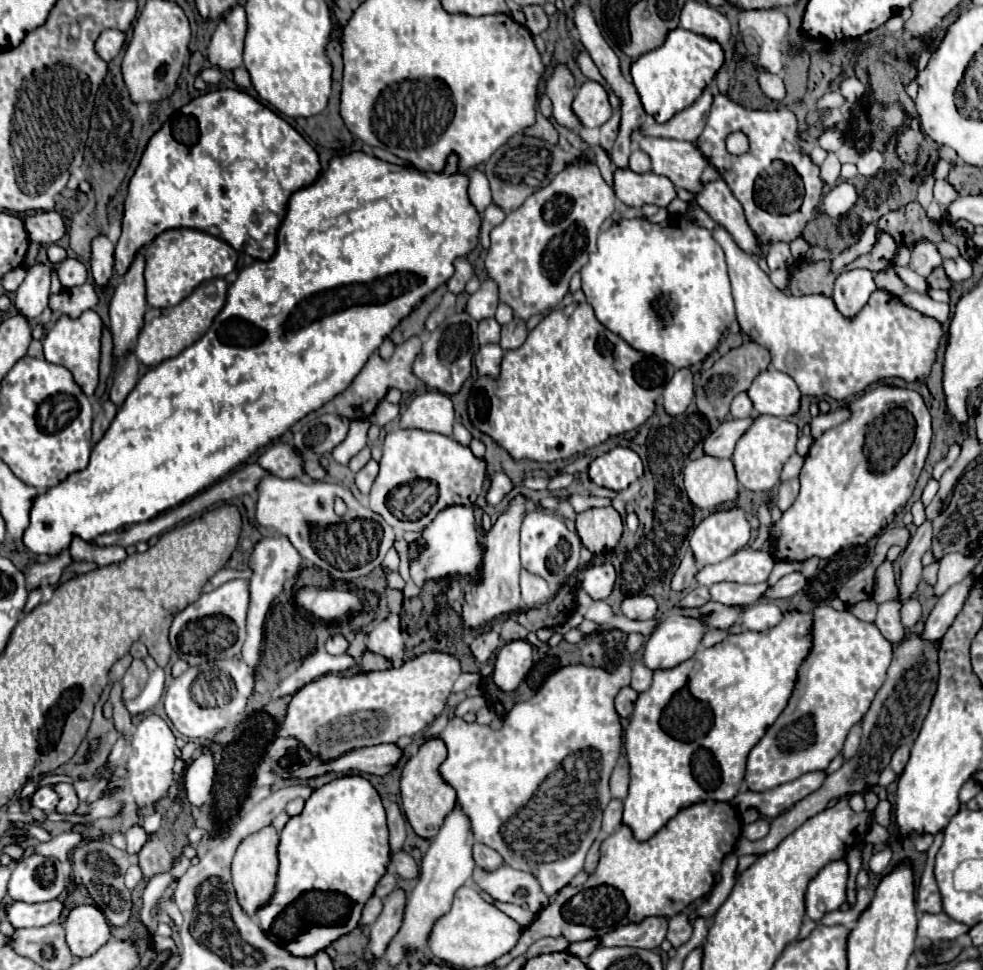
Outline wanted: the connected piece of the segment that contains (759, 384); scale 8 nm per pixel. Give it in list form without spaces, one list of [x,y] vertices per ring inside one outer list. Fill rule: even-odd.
[[[773,367],[759,373],[747,391],[755,413],[767,413],[775,417],[791,417],[799,411],[801,391],[795,381]]]

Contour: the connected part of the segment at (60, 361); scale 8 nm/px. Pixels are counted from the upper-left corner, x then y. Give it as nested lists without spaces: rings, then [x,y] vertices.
[[[85,311],[79,317],[69,317],[61,315],[53,329],[43,337],[43,349],[45,349],[45,359],[57,365],[63,365],[71,371],[75,383],[83,389],[85,395],[93,395],[97,389],[99,381],[99,357],[101,357],[101,333],[103,333],[103,323],[101,317],[95,311]]]

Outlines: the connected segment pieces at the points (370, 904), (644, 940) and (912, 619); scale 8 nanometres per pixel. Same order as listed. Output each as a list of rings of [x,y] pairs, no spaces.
[[[373,895],[373,897],[365,903],[361,923],[363,923],[363,925],[371,925],[371,923],[379,917],[381,909],[383,909],[383,899],[381,899],[381,897],[377,897],[377,895]]]
[[[647,917],[641,923],[625,925],[609,935],[603,935],[599,939],[601,947],[615,947],[615,945],[629,945],[639,949],[657,949],[667,935],[667,921],[661,921],[661,917]]]
[[[901,599],[901,623],[905,629],[913,629],[921,617],[921,605],[917,599]]]

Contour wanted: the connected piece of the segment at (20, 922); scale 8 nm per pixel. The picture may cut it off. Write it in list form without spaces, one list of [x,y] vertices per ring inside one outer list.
[[[13,901],[7,907],[7,919],[15,929],[23,927],[43,927],[55,923],[63,911],[61,901],[47,901],[47,903],[25,903]]]

